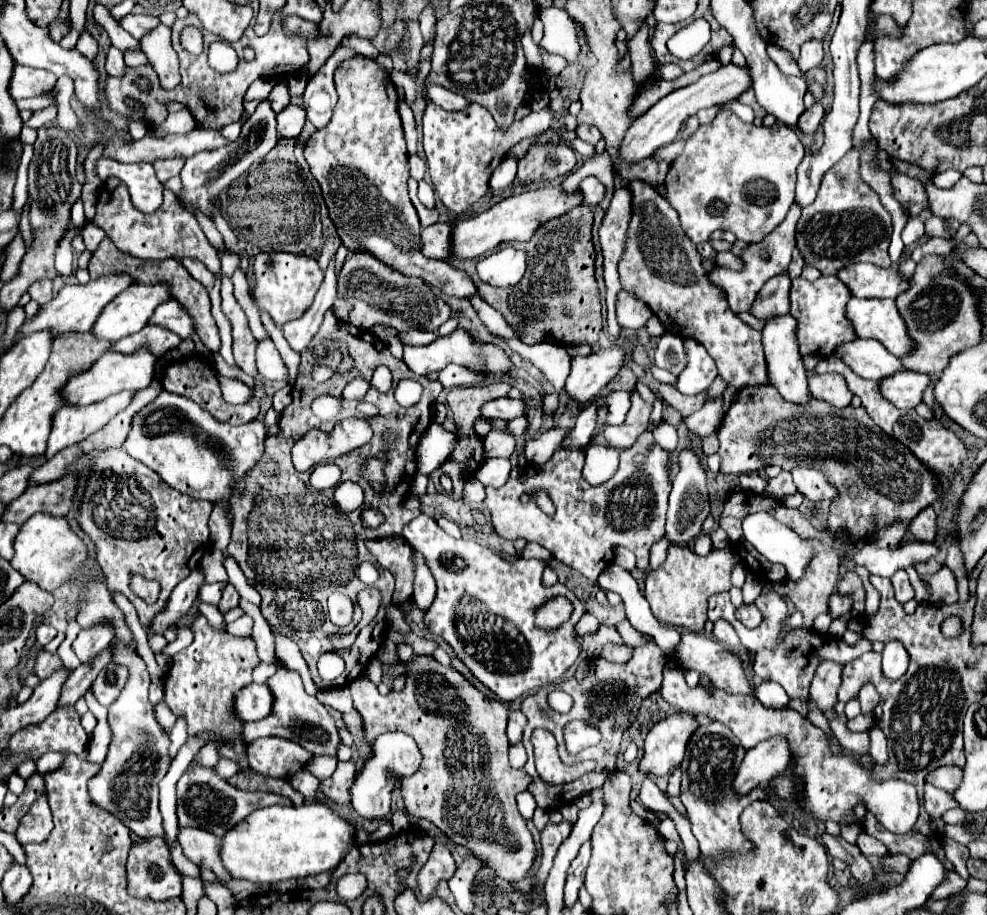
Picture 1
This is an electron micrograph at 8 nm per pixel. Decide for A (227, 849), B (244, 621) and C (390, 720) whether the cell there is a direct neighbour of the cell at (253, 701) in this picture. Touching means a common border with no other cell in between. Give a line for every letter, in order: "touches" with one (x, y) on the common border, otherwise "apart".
A: apart
B: apart
C: apart

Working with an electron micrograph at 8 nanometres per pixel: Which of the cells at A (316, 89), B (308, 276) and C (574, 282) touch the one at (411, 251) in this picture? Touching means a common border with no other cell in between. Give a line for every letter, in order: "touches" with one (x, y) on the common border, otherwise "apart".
A: touches (336, 90)
B: apart
C: touches (468, 275)

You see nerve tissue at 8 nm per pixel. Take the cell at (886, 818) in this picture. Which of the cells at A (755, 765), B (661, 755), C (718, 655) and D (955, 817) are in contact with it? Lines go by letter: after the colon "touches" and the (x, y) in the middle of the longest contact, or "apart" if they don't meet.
A: touches (789, 751)
B: touches (687, 711)
C: touches (731, 692)
D: apart

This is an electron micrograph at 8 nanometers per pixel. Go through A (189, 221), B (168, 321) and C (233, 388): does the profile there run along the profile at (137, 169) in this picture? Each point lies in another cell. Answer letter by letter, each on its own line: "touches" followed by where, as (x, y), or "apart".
A: touches (130, 197)
B: apart
C: apart

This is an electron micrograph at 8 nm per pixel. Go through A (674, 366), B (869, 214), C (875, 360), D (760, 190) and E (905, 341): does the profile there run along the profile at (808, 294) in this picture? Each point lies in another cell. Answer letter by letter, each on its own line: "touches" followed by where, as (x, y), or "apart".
A: apart
B: touches (829, 274)
C: touches (843, 344)
D: apart
E: touches (849, 318)

